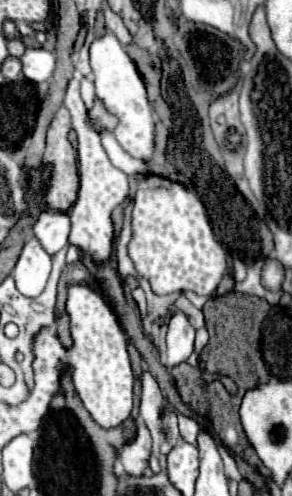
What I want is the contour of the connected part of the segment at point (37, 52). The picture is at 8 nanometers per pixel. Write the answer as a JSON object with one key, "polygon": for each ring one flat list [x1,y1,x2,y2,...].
{"polygon":[[26,48,24,54,20,56,20,62,22,62,24,76,38,84,52,76,56,56,46,48]]}

